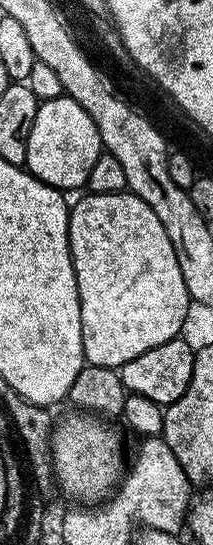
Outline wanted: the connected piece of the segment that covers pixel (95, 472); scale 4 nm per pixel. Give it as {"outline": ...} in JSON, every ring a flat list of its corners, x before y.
{"outline":[[72,414,52,429,52,475,72,502,104,502,126,471,124,440,115,423,91,414]]}

